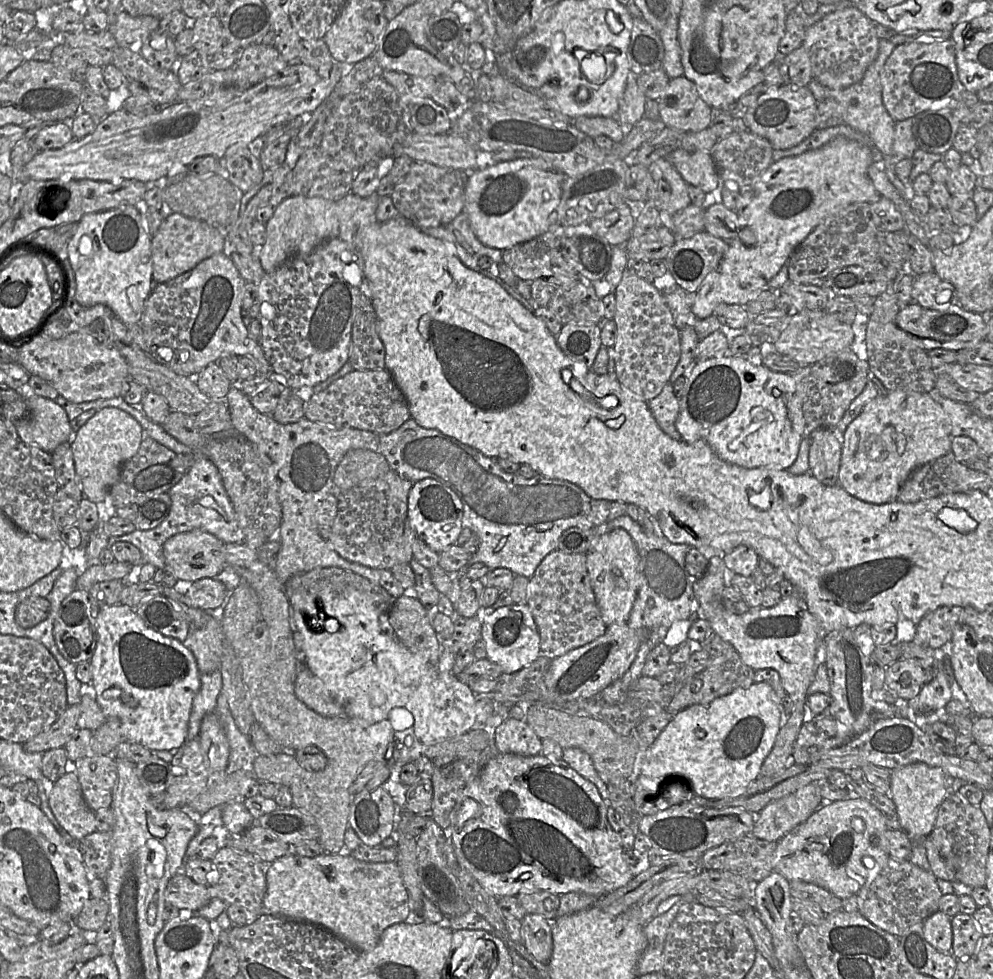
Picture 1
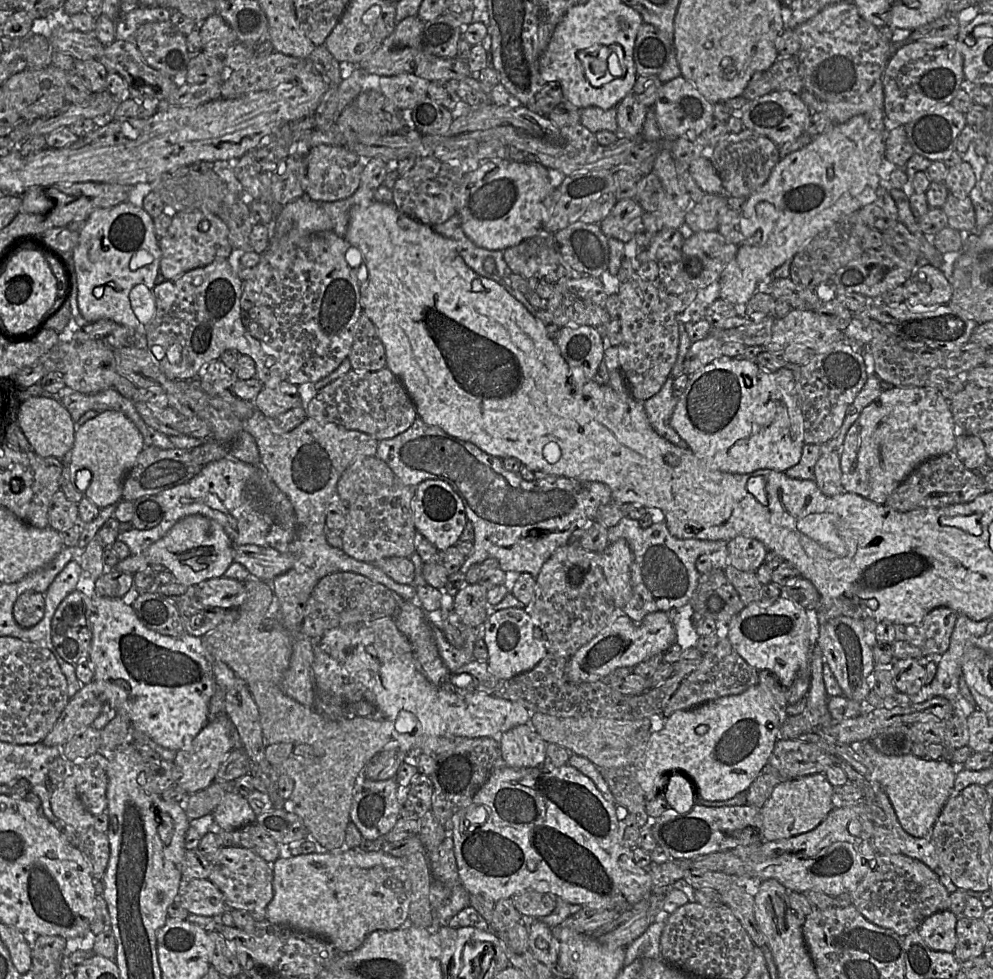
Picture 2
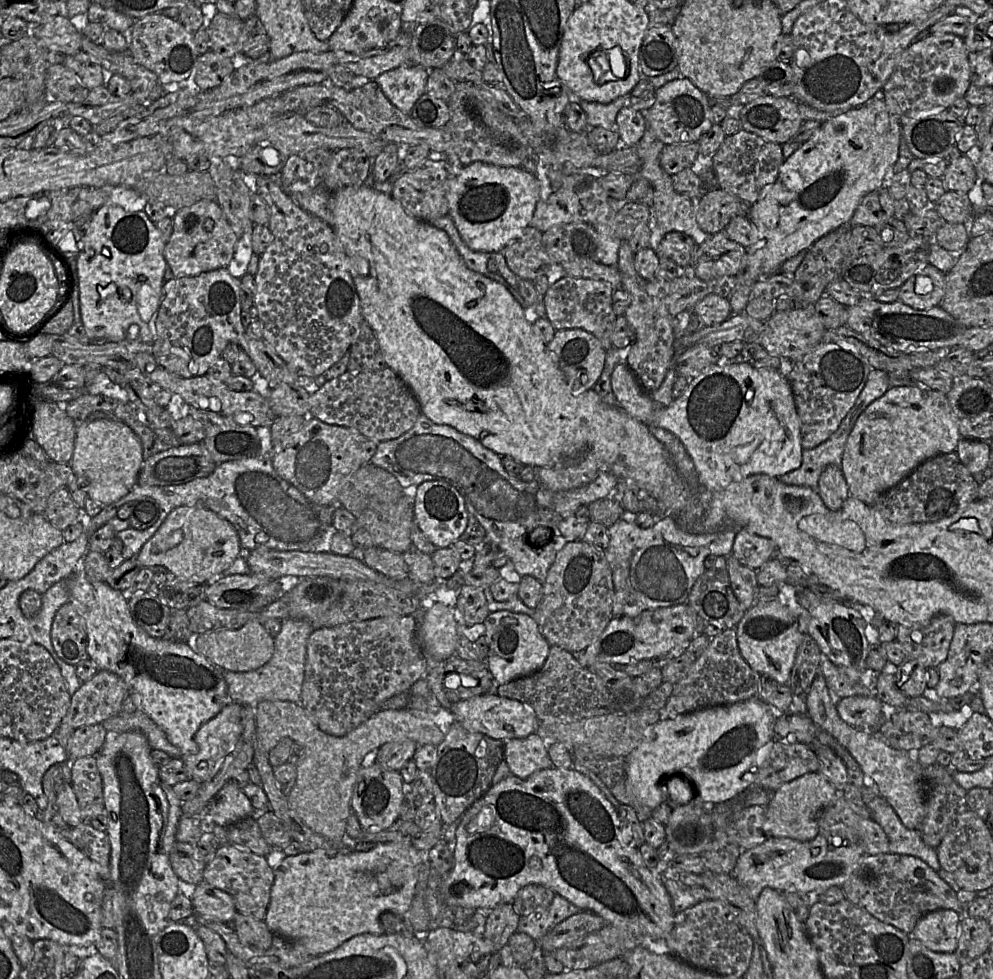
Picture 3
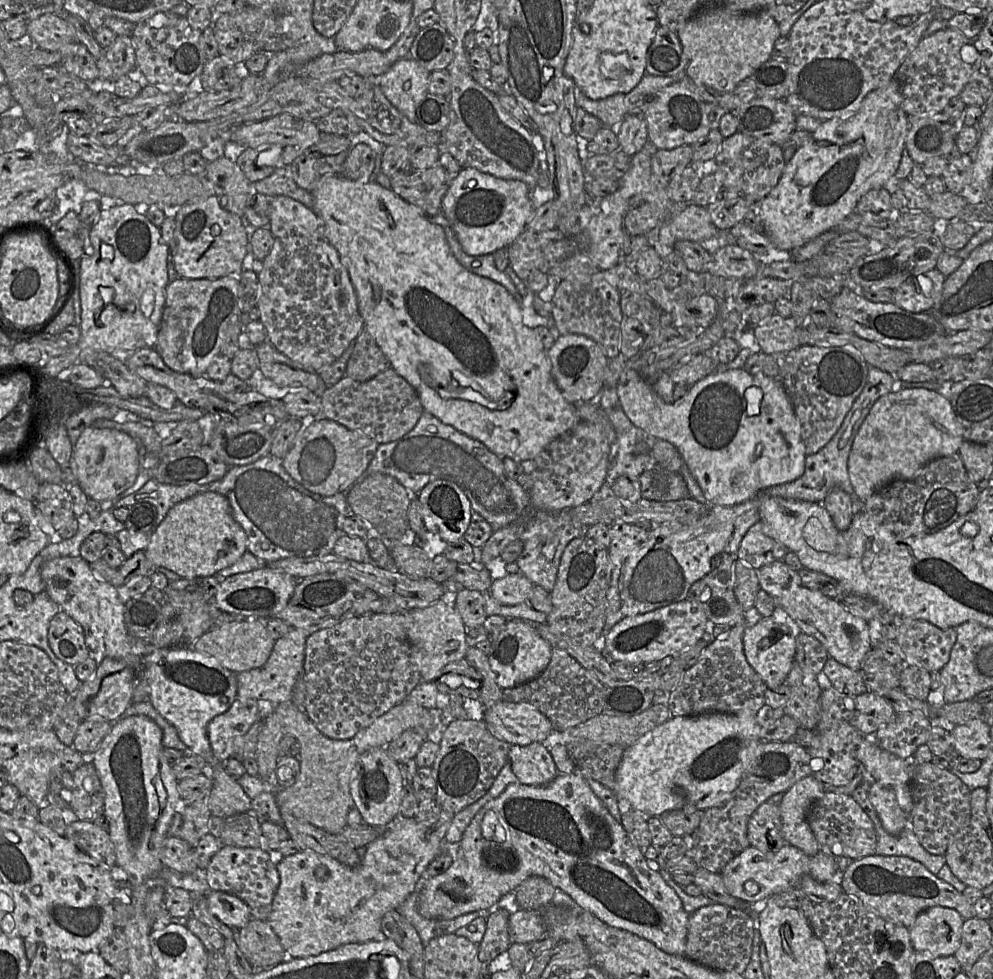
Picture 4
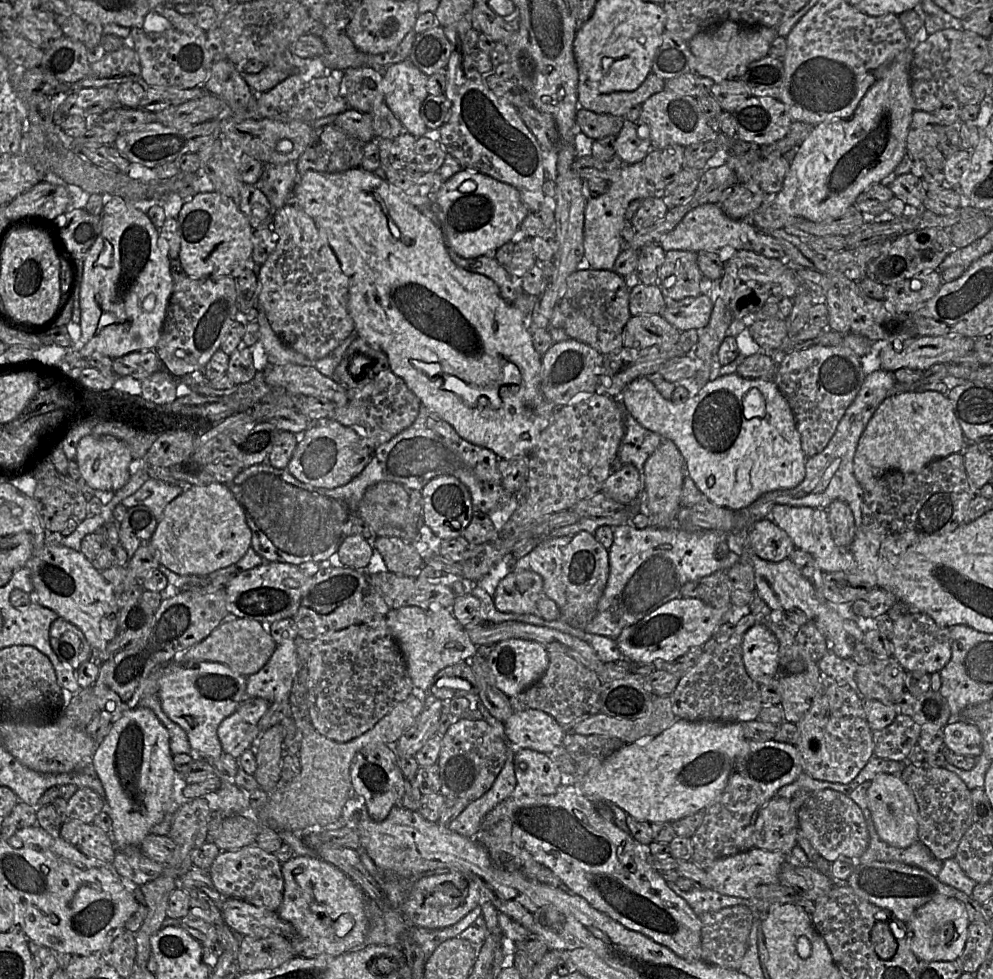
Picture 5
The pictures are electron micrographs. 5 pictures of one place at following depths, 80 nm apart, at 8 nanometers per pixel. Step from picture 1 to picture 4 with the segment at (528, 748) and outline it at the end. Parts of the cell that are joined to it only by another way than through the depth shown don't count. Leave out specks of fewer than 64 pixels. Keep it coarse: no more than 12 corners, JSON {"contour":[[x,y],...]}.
{"contour":[[541,742],[510,745],[517,782],[544,786],[559,775]]}

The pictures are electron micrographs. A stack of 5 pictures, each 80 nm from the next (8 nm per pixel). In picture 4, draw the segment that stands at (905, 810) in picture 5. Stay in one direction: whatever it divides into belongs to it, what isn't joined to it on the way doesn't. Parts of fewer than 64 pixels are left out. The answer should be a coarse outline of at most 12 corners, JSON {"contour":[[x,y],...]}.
{"contour":[[872,781],[869,798],[885,831],[898,835],[910,816],[894,791]]}

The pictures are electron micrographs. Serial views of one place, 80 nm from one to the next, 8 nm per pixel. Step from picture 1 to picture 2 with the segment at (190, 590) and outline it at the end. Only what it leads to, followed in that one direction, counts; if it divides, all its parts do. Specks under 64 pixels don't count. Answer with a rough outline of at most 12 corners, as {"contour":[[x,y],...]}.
{"contour":[[223,576],[195,586],[209,607],[239,608],[245,584]]}

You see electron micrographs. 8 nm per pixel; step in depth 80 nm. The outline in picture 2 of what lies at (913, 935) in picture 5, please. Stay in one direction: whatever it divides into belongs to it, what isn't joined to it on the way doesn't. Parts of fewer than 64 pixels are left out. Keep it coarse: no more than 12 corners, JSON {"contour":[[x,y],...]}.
{"contour":[[944,910],[916,930],[932,950],[951,953],[957,920]]}

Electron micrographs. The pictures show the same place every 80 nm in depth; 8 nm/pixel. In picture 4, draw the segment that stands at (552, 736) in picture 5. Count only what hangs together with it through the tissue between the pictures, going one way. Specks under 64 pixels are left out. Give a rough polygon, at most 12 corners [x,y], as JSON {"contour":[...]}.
{"contour":[[529,703],[484,710],[488,730],[509,745],[546,741],[551,722]]}

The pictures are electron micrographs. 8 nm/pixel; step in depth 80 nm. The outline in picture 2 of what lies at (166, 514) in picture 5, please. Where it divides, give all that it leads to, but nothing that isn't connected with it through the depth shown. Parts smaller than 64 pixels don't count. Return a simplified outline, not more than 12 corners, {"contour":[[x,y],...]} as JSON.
{"contour":[[201,514],[176,522],[142,554],[108,569],[161,564],[197,586],[234,562],[232,541]]}

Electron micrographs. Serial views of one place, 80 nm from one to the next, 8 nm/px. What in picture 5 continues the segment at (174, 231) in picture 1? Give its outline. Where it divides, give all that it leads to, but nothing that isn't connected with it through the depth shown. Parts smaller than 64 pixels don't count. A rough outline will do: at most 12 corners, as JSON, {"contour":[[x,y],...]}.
{"contour":[[195,194],[177,222],[187,277],[236,279],[254,229],[232,199]]}

